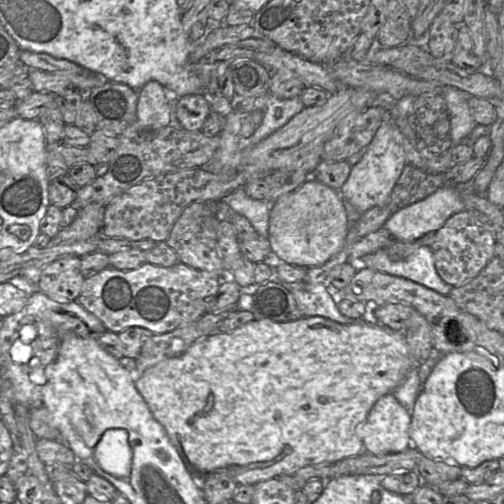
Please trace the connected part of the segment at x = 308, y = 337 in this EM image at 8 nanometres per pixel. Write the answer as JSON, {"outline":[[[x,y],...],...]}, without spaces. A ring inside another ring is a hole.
{"outline":[[[314,316],[303,317],[295,321],[290,322],[274,322],[269,319],[253,320],[249,323],[242,325],[241,327],[228,333],[213,332],[212,334],[194,342],[189,348],[187,348],[182,354],[170,358],[166,358],[158,362],[153,367],[147,369],[143,374],[135,377],[135,387],[138,393],[141,395],[148,408],[150,409],[154,418],[163,426],[171,443],[176,448],[181,459],[185,463],[188,470],[196,477],[201,483],[203,479],[212,474],[225,474],[233,479],[238,485],[255,485],[258,482],[269,480],[279,477],[282,474],[293,472],[299,468],[306,466],[319,465],[319,464],[333,464],[337,461],[345,458],[357,456],[364,452],[364,445],[360,437],[357,435],[357,426],[366,418],[368,412],[375,404],[375,402],[383,395],[392,393],[393,390],[403,381],[408,371],[413,367],[414,360],[409,353],[408,345],[405,339],[404,332],[398,332],[388,329],[379,323],[376,323],[372,318],[369,320],[355,320],[352,324],[340,324],[330,319]]]}

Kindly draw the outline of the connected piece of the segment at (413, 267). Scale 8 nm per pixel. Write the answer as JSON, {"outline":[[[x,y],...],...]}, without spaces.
{"outline":[[[387,247],[365,255],[361,259],[351,260],[351,256],[352,252],[347,263],[350,263],[357,272],[363,268],[377,270],[420,284],[441,295],[449,295],[454,288],[438,275],[430,247],[418,247],[405,258],[390,257]]]}

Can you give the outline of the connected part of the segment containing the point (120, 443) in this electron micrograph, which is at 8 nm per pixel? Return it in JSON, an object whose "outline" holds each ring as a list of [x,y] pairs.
{"outline":[[[108,430],[95,447],[99,467],[115,477],[125,477],[130,472],[131,450],[125,430]]]}

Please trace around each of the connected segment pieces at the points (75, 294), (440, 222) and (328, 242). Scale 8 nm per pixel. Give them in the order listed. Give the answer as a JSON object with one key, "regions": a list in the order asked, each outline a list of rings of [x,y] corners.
{"regions":[[[[64,256],[42,269],[38,289],[58,302],[78,301],[84,281],[80,257]]],[[[445,186],[395,212],[385,221],[383,229],[394,239],[410,243],[438,231],[452,215],[464,210],[457,187]]],[[[309,178],[300,187],[280,196],[271,204],[267,238],[275,260],[282,260],[293,266],[311,268],[325,264],[341,251],[349,226],[341,194],[320,181]]]]}

